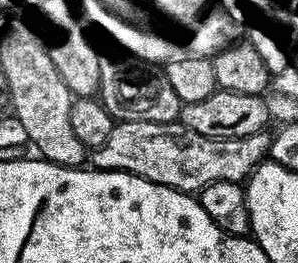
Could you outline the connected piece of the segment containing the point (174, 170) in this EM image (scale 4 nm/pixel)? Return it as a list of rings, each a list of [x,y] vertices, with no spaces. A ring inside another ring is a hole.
[[[143,120],[118,122],[111,128],[111,136],[107,136],[105,143],[92,147],[91,162],[99,170],[122,170],[128,174],[143,176],[167,188],[199,192],[207,184],[215,184],[219,180],[244,183],[253,169],[269,158],[270,137],[268,129],[251,132],[247,136],[199,136],[199,132],[191,132],[191,128],[187,128],[179,120],[167,124],[151,124]]]

